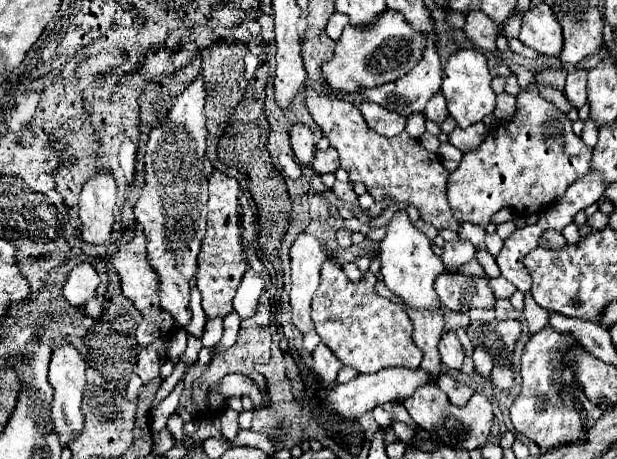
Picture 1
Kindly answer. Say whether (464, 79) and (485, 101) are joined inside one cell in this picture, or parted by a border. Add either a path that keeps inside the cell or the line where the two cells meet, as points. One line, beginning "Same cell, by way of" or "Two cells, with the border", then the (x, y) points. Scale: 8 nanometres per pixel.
Same cell, by way of (471, 94)

